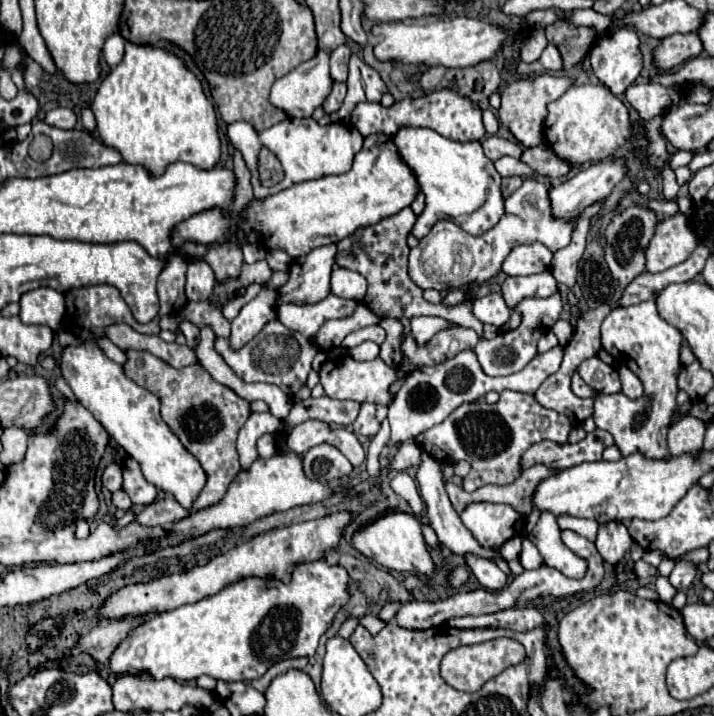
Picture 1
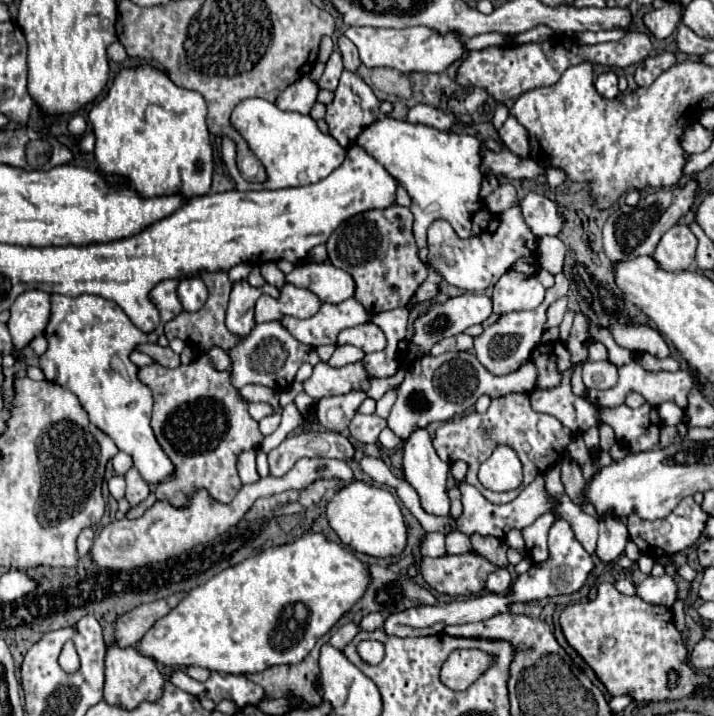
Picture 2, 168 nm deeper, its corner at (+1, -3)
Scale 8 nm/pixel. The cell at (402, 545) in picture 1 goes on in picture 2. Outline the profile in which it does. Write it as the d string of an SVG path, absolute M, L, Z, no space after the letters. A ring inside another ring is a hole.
M351 481L335 491L335 495L327 503L325 513L331 529L339 535L341 543L353 547L359 553L385 559L395 557L399 555L399 551L405 549L407 543L405 521L399 503L389 489L375 487L365 481Z

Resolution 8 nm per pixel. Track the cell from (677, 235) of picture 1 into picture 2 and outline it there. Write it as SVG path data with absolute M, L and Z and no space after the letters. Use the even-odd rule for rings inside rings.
M675 225L663 235L653 257L667 271L683 271L693 267L695 249L697 237L691 233L691 229L687 225Z

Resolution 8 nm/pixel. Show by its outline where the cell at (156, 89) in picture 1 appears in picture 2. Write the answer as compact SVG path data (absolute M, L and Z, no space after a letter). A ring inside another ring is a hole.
M153 67L123 69L107 95L97 101L89 113L89 121L95 133L95 161L103 175L115 175L127 181L139 197L161 197L161 195L207 195L211 189L213 175L213 149L209 141L209 129L205 123L207 105L203 95L197 91L177 87L165 71Z

